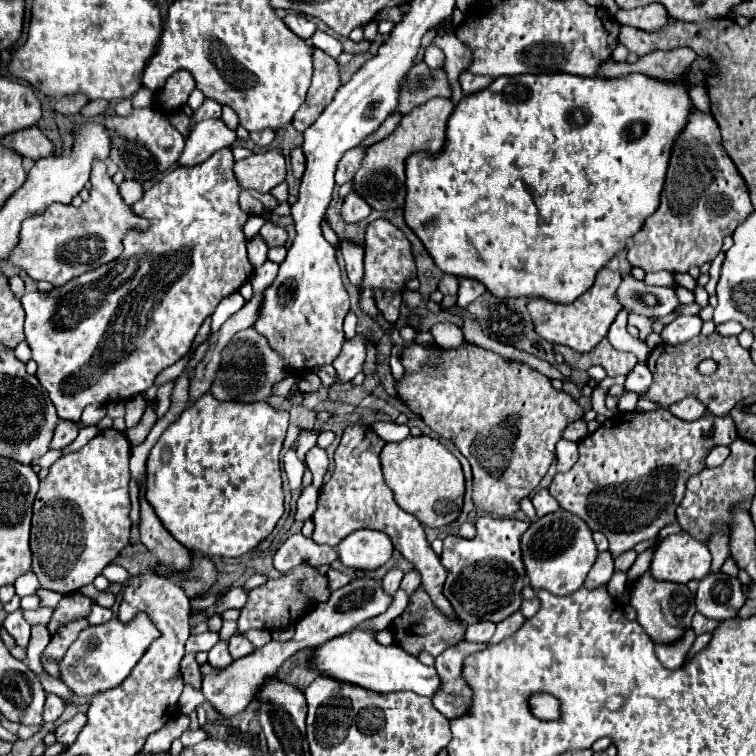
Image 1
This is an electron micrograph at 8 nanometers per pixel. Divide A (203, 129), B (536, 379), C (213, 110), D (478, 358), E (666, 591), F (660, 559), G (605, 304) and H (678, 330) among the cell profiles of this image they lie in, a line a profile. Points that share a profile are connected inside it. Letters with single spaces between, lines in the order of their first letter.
A
B D
C
E
F
G
H

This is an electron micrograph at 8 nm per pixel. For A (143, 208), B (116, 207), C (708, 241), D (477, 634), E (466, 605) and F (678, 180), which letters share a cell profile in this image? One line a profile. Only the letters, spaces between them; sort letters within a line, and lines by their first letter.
A
B
C F
D
E

